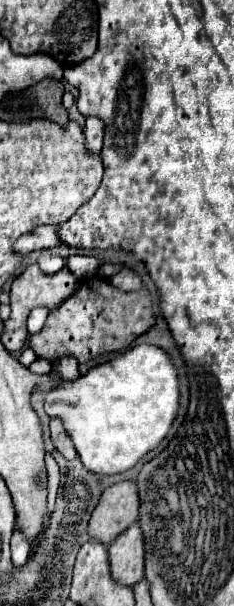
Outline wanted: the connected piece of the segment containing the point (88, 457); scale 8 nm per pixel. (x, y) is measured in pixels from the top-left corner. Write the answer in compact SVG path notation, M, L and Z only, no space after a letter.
M136 345L136 347L128 349L126 353L122 353L122 355L114 357L112 361L102 363L102 365L98 365L98 367L90 369L84 377L78 377L76 381L62 381L62 383L58 383L58 387L54 387L52 391L48 391L48 393L46 393L44 409L46 409L46 403L50 403L50 407L52 407L52 409L50 409L52 413L48 413L48 415L50 415L50 417L60 417L60 419L62 419L62 423L64 423L66 431L70 433L70 437L72 437L72 441L74 441L74 447L76 447L76 451L78 451L78 455L80 455L80 459L82 459L84 467L86 467L86 469L90 469L90 471L94 471L94 473L114 475L114 473L122 473L122 471L126 471L126 469L130 469L130 467L134 467L134 465L136 465L136 463L138 463L138 461L140 461L146 453L150 453L154 447L158 447L158 445L164 441L164 437L168 435L168 431L170 431L170 427L172 427L172 423L174 423L174 419L176 419L176 413L178 413L178 409L180 409L178 371L176 371L176 365L172 363L170 355L168 355L162 347L156 347L156 345Z

